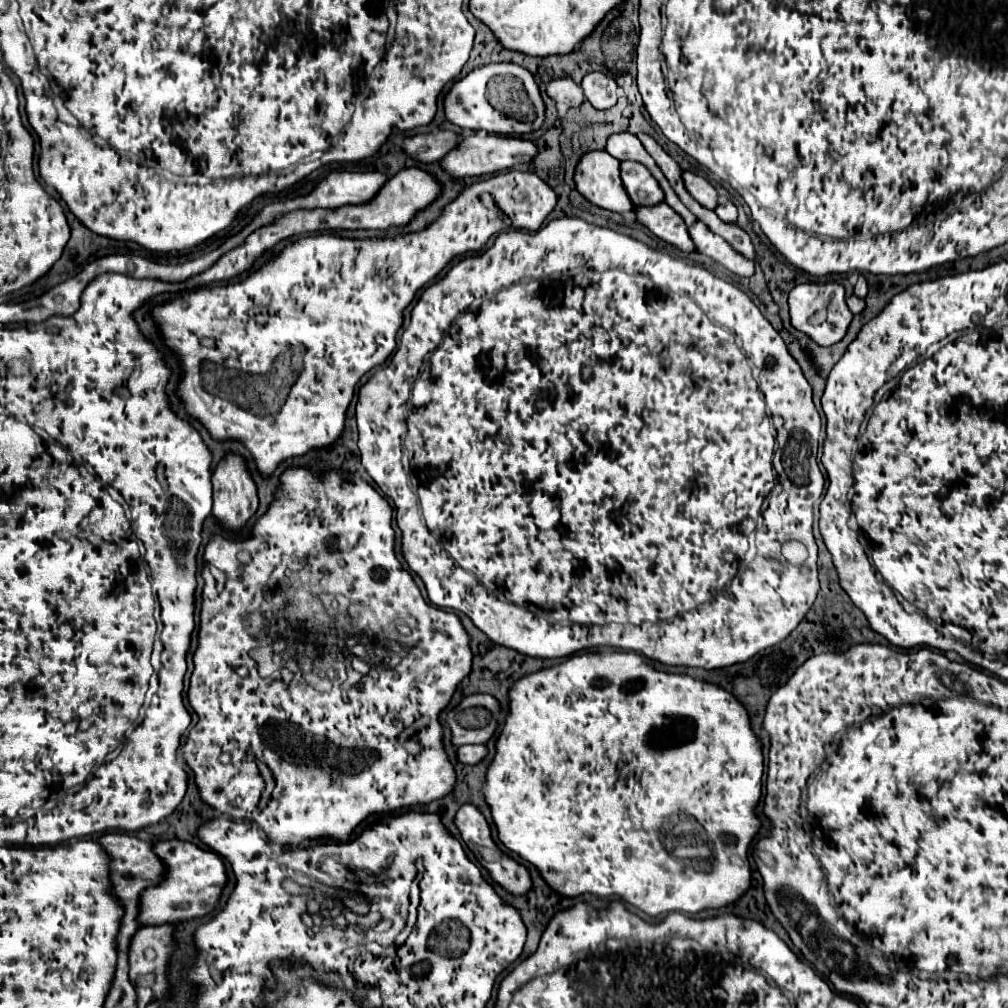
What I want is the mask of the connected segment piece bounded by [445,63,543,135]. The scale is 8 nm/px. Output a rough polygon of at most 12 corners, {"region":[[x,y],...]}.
{"region":[[515,63],[473,69],[445,95],[445,115],[461,129],[499,135],[541,127],[497,111],[485,99],[495,75],[535,77]]}

